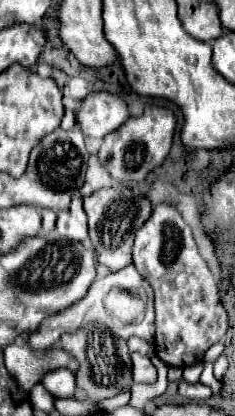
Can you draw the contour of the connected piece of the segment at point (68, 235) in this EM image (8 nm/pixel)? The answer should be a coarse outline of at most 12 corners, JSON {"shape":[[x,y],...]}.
{"shape":[[75,192],[69,210],[57,214],[57,234],[85,240],[87,214]]}

